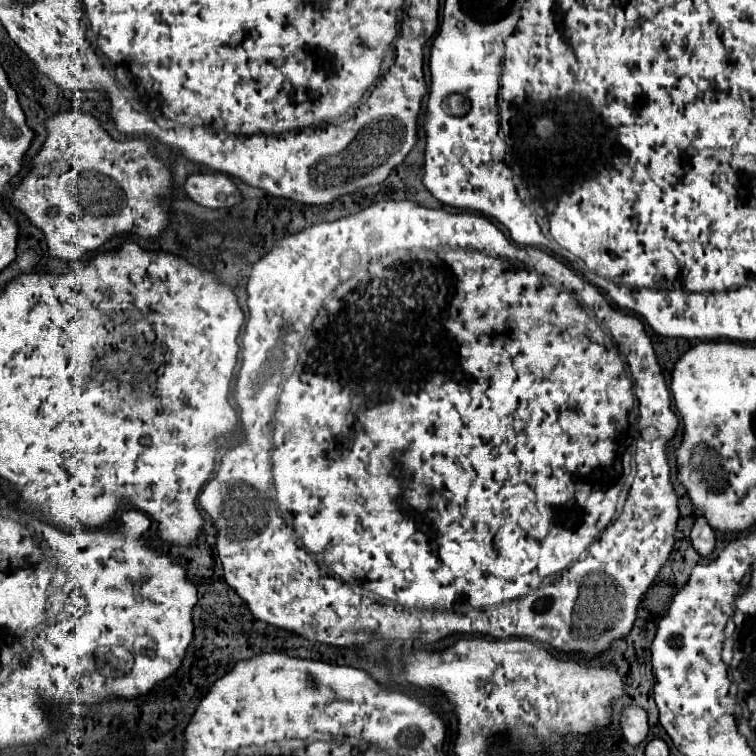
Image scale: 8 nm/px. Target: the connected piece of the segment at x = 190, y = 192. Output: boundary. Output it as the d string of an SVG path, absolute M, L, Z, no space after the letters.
M219 172L191 174L185 182L185 192L193 202L207 208L225 208L241 202L237 186L229 180L229 176Z

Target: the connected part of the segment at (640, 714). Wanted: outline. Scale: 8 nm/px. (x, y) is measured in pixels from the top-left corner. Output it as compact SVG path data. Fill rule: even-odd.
M627 706L621 712L621 730L625 740L631 746L639 746L645 742L649 734L649 724L647 724L647 712L639 706Z

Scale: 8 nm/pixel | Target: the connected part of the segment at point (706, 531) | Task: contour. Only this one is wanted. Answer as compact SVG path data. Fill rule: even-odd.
M703 518L695 520L695 526L693 526L689 538L691 538L691 544L693 544L693 548L699 556L709 558L713 554L713 550L715 550L715 532L709 528L709 524Z

